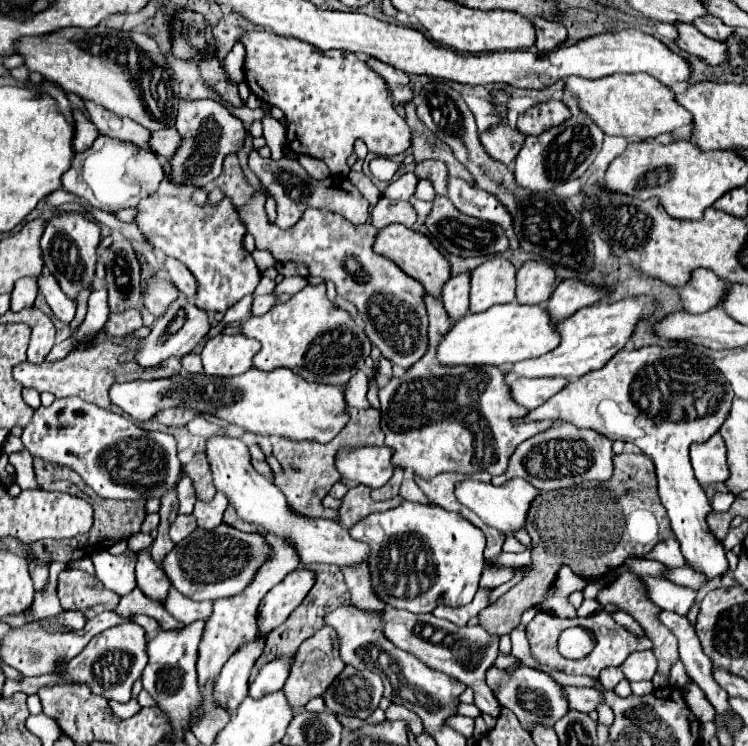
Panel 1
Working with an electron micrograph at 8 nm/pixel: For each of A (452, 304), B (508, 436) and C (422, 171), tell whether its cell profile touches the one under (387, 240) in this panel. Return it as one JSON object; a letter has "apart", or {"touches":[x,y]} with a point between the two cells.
{"A":{"touches":[443,285]},"B":{"touches":[433,295]},"C":"apart"}

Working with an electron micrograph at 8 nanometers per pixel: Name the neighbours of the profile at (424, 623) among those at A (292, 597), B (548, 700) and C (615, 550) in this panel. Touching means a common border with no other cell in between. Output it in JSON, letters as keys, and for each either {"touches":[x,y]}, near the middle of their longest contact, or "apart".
{"A":"apart","B":{"touches":[489,686]},"C":{"touches":[486,630]}}

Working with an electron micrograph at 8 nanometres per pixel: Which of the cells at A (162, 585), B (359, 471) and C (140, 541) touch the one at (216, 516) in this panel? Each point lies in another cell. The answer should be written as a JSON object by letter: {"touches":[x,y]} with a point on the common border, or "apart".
{"A":"apart","B":"apart","C":"apart"}

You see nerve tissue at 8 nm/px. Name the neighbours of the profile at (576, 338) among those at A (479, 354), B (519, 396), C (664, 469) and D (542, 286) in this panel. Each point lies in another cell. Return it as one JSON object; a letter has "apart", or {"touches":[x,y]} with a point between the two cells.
{"A":{"touches":[541,353]},"B":{"touches":[544,377]},"C":{"touches":[596,368]},"D":"apart"}

